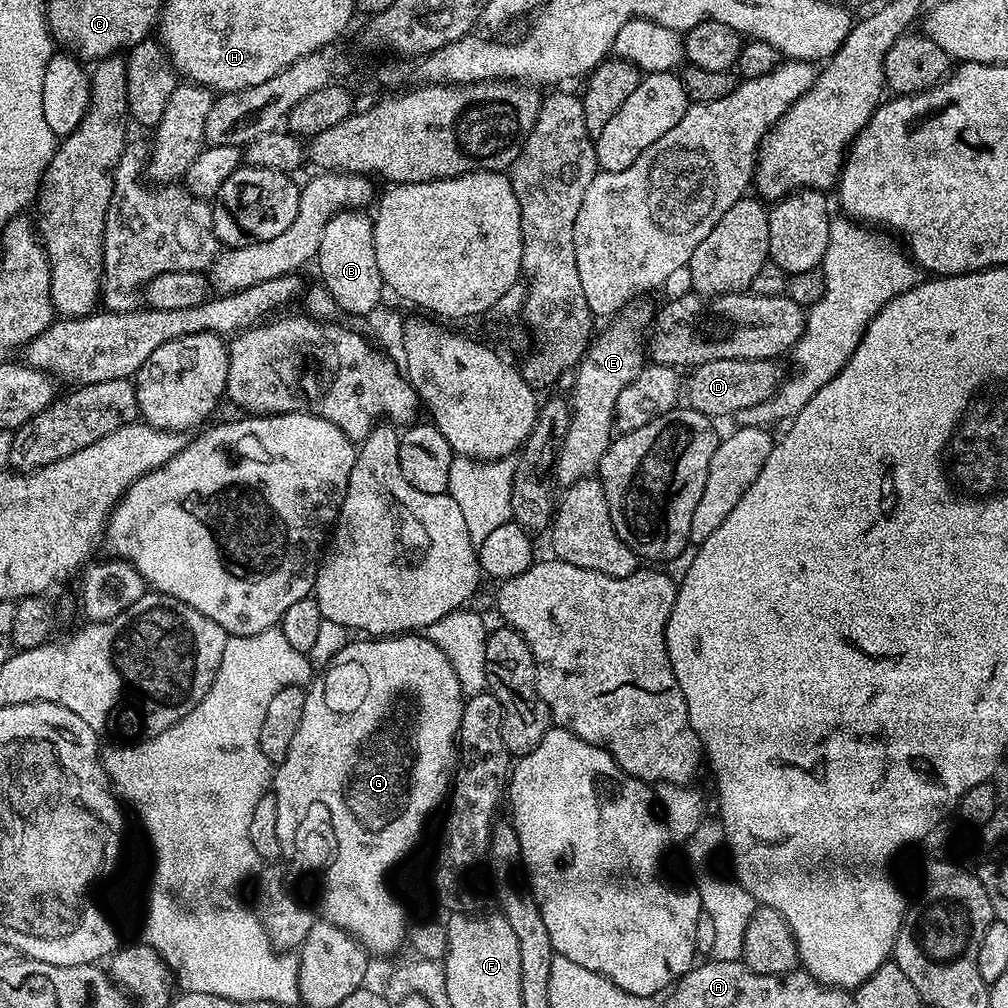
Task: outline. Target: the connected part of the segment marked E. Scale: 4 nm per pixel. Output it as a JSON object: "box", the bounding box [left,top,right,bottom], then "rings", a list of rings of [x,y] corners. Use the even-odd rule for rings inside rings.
{"box":[554,302,654,486],"rings":[[[633,302],[623,309],[609,323],[613,324],[589,343],[584,357],[574,369],[576,381],[570,395],[572,417],[566,438],[560,443],[560,452],[556,455],[554,480],[557,485],[567,486],[592,476],[614,439],[618,394],[622,394],[622,390],[626,390],[626,386],[630,386],[646,367],[645,336],[654,319],[654,308],[640,303]]]}

